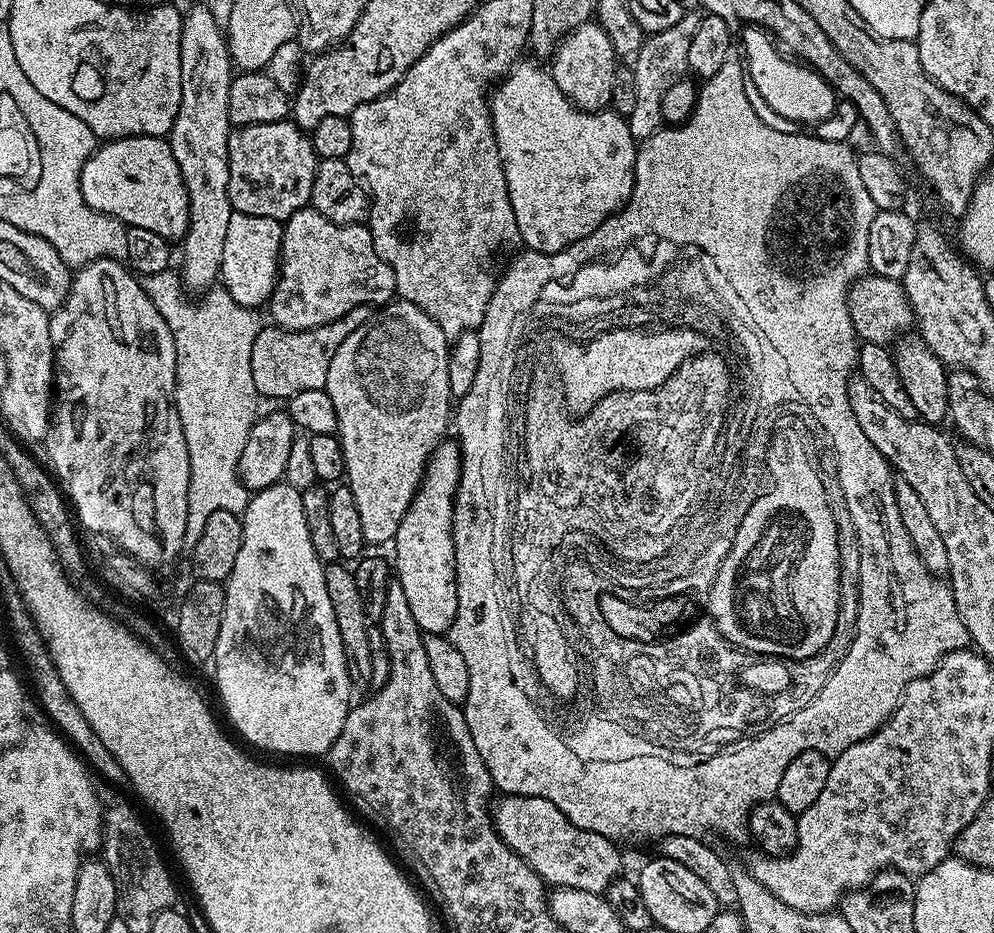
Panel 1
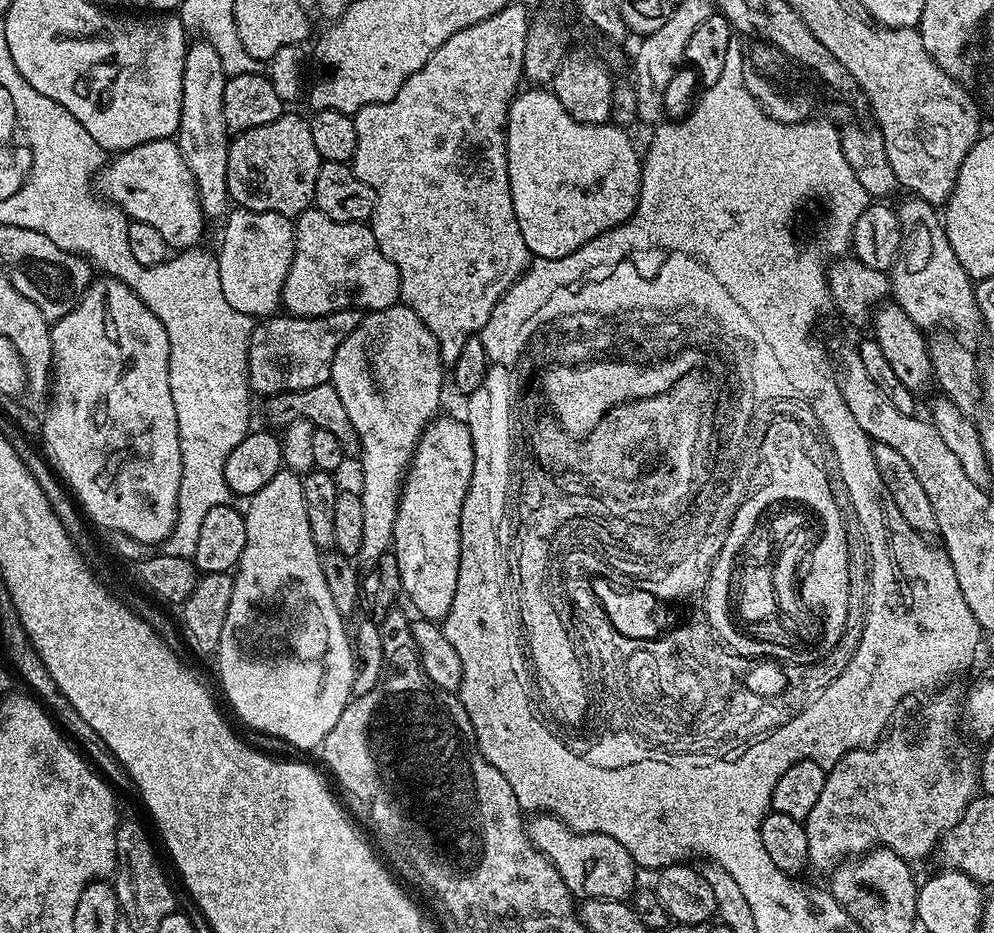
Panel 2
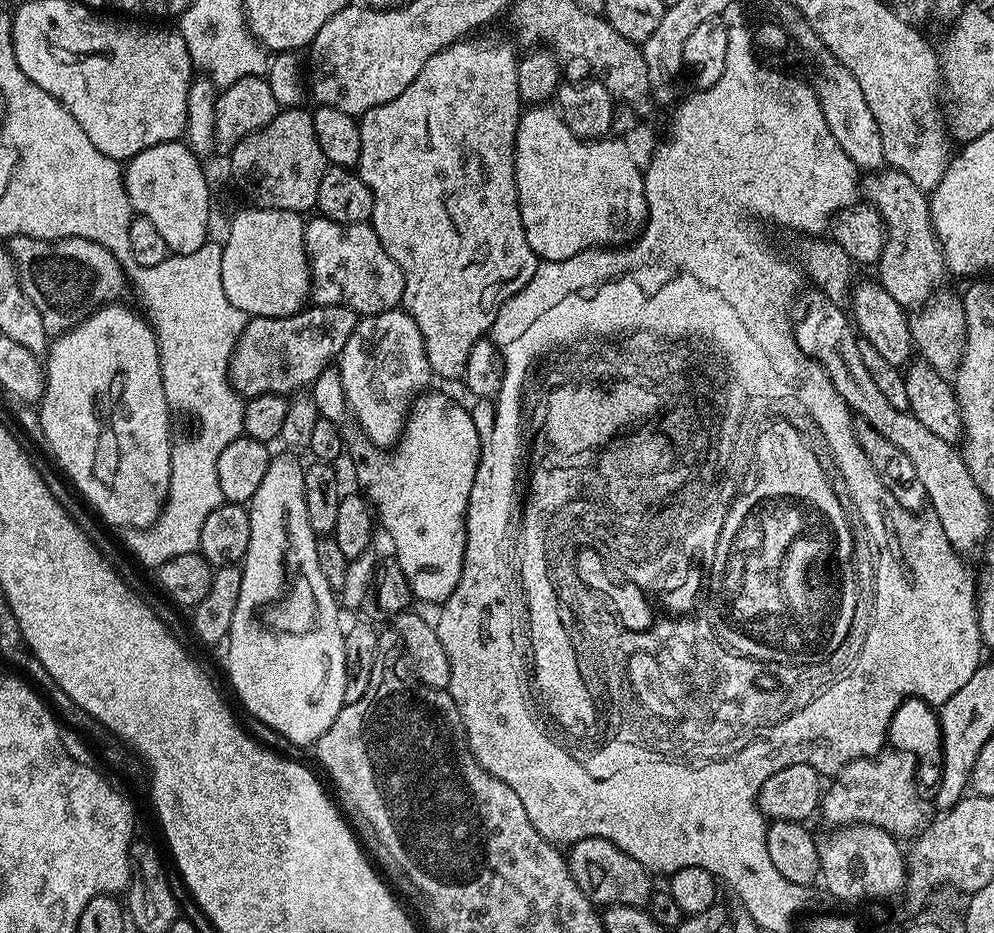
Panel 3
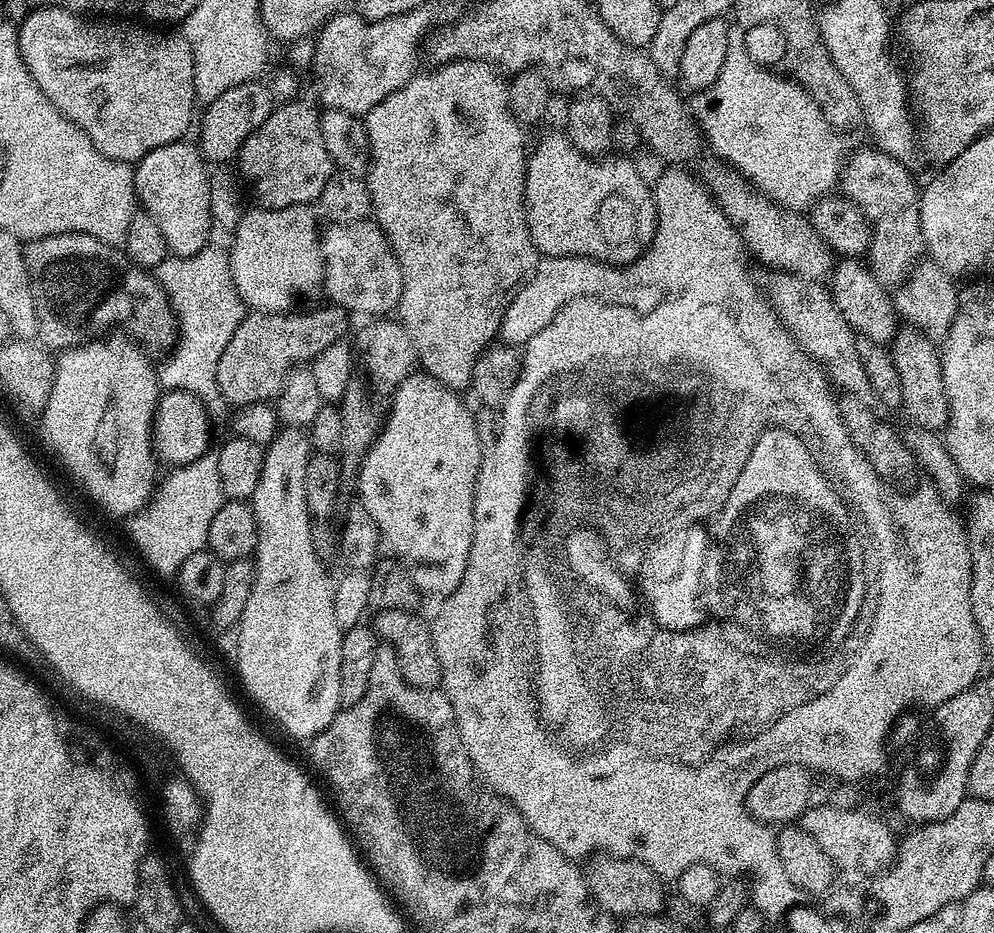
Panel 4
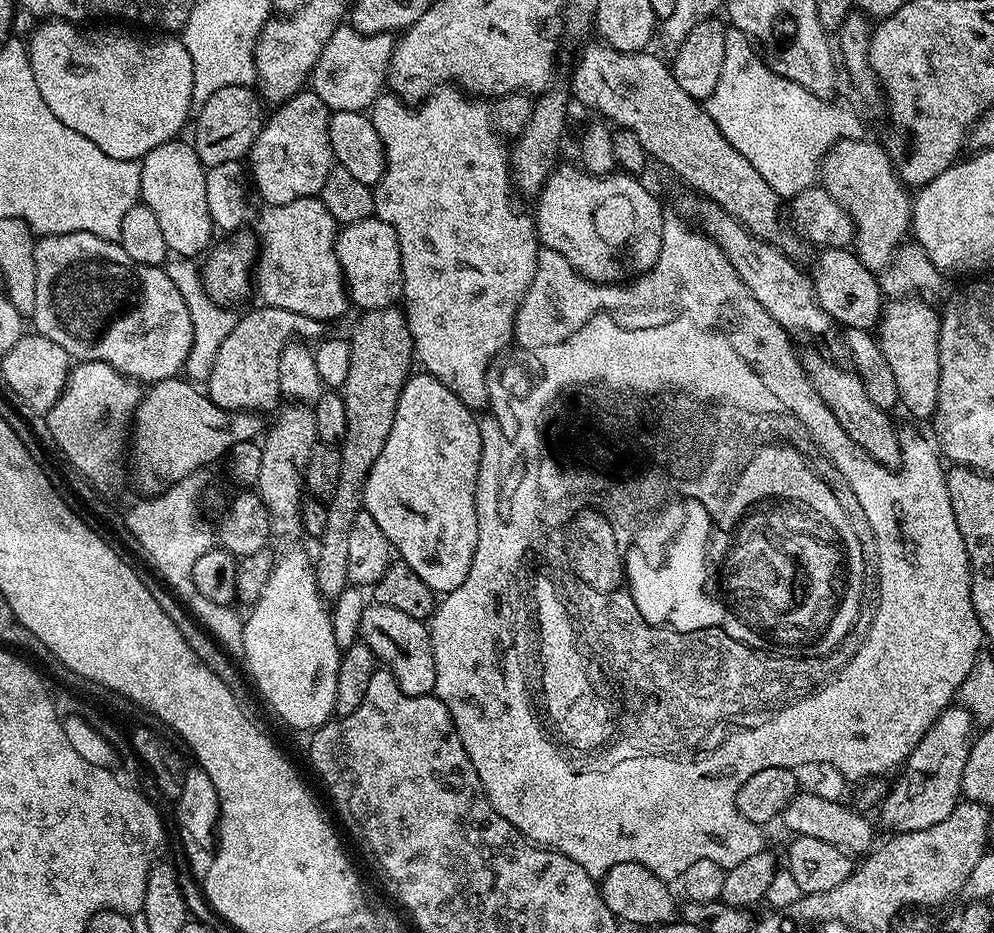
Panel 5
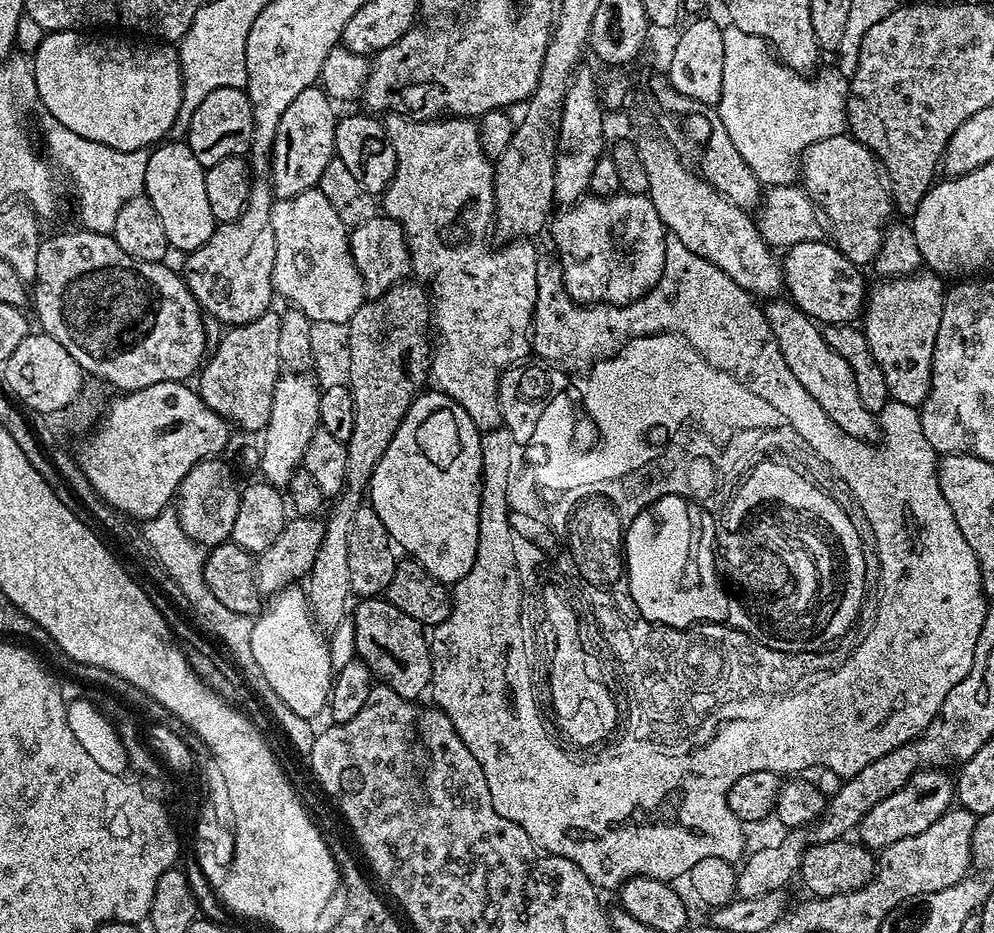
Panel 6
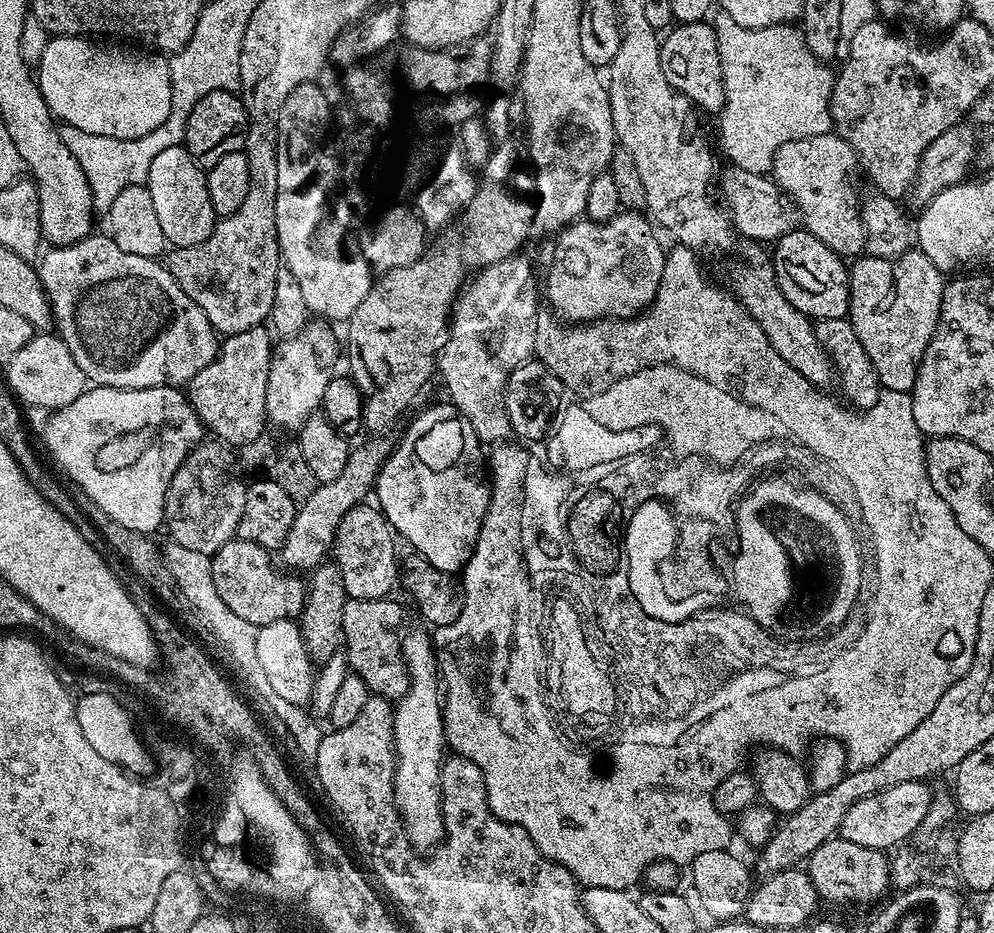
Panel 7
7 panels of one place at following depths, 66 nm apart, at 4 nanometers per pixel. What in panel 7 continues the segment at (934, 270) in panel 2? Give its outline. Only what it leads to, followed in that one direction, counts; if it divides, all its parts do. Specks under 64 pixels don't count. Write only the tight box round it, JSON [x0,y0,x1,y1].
[770,131,866,258]

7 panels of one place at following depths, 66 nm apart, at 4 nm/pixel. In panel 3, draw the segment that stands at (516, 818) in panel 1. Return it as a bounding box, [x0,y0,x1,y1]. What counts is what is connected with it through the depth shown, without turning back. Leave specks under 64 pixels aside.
[566,838,653,908]

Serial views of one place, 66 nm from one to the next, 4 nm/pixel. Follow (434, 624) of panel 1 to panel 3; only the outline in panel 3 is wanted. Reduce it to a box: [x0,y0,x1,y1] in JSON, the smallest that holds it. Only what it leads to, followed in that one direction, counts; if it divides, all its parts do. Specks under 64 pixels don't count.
[356,390,480,605]

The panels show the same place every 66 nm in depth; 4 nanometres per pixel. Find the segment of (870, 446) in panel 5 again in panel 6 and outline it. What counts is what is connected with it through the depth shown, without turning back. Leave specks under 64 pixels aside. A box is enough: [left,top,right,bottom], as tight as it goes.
[763,298,881,441]

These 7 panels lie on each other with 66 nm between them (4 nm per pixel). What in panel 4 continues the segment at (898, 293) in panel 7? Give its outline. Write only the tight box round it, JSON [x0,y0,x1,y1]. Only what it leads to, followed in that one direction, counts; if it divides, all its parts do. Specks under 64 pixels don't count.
[890,326,948,433]

